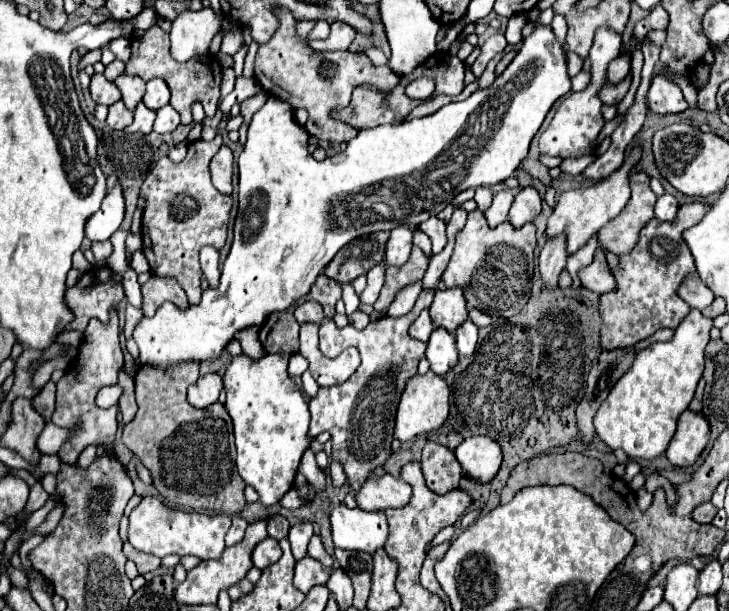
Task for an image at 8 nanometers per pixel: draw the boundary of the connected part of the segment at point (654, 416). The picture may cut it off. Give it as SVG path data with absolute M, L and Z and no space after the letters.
M690 310L690 314L678 324L678 328L674 330L674 336L668 342L652 342L650 346L646 346L644 350L640 350L634 358L632 368L626 370L626 374L614 384L614 388L610 390L608 398L602 402L602 406L598 408L598 414L594 418L594 426L596 426L596 434L598 438L612 450L624 450L628 458L636 460L636 458L656 458L664 452L664 448L668 448L668 440L674 436L676 432L676 420L678 416L688 408L696 384L702 378L702 370L704 370L704 348L710 340L710 328L712 328L712 320L702 316L700 310Z

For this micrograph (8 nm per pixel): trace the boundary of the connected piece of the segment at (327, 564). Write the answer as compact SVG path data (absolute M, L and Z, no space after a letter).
M312 536L312 540L310 540L310 544L308 544L308 556L312 556L312 558L316 558L326 570L330 570L332 568L332 556L324 550L324 546L322 546L322 540L320 540L320 536Z

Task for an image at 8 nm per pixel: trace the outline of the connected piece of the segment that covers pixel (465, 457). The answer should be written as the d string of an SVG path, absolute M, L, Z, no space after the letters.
M472 436L464 438L456 450L454 450L458 462L464 468L464 474L478 480L478 482L490 482L502 462L502 452L496 440L488 436Z

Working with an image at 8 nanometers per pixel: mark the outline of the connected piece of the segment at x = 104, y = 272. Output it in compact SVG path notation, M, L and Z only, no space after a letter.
M92 268L82 274L76 286L64 294L64 304L74 314L74 320L64 330L84 330L92 316L108 322L108 312L124 298L122 284L112 284L110 268Z

